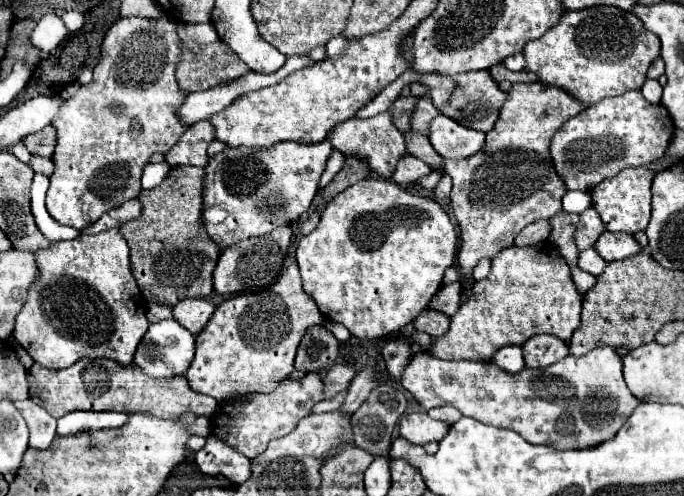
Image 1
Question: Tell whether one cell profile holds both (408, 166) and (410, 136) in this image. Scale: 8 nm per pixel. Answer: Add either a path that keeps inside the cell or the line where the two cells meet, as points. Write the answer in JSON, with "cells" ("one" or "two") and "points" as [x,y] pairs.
{"cells":"two","points":[[407,154],[413,155],[414,157],[417,157],[418,159],[425,161],[433,170]]}

